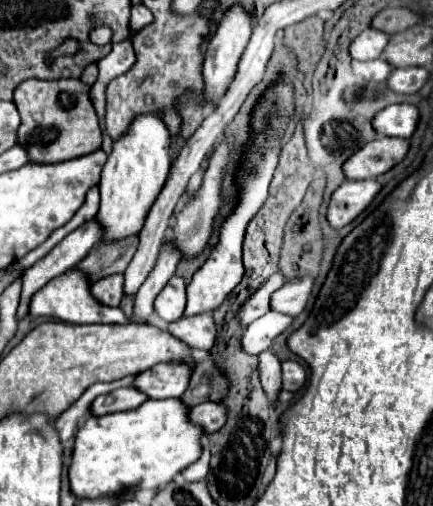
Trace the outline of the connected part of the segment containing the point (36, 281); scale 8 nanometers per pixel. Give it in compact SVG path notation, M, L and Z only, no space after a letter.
M89 220L69 236L65 236L45 258L37 260L21 276L21 302L17 308L17 320L29 314L31 296L45 286L45 282L71 270L85 254L101 242L101 226L95 220Z

